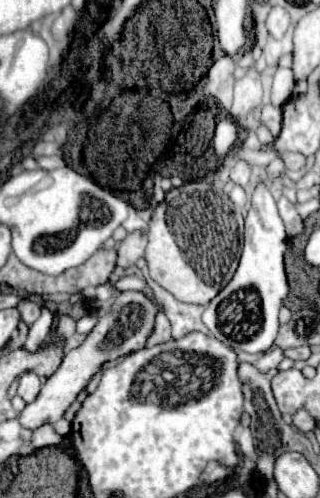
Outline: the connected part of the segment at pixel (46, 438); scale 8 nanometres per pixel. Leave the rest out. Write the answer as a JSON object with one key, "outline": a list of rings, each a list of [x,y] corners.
{"outline":[[[45,424],[45,426],[41,426],[41,428],[37,428],[37,430],[33,432],[29,444],[31,444],[31,450],[35,452],[35,450],[39,450],[39,448],[55,446],[55,444],[59,444],[59,442],[61,442],[61,436],[55,434],[49,424]]]}

